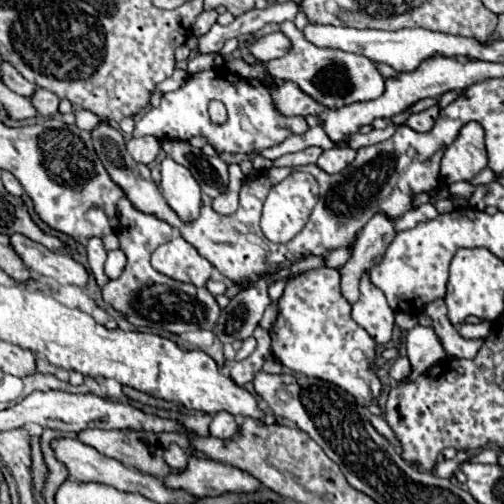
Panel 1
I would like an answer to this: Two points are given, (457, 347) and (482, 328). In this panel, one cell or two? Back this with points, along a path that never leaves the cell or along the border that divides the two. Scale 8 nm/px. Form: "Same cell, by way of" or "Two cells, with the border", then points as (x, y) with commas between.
Two cells, with the border (458, 327), (459, 334), (464, 339), (483, 340)

